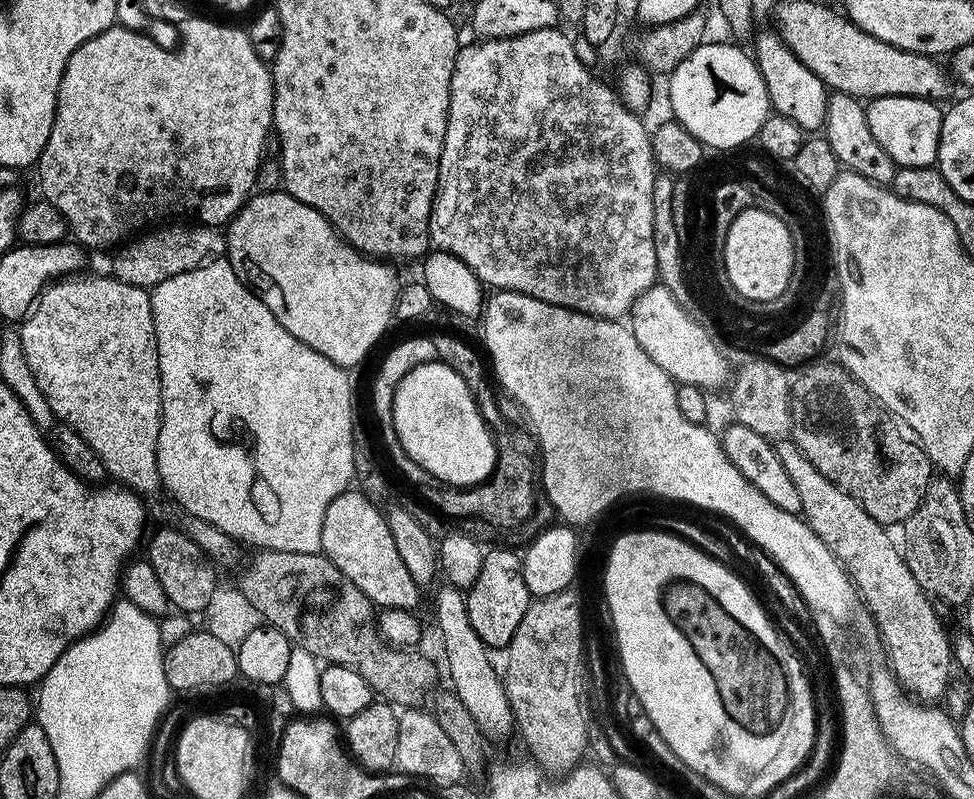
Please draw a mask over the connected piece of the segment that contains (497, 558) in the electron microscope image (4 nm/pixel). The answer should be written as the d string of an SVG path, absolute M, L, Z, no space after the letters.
M488 548L484 553L478 578L474 580L472 587L467 589L466 599L470 626L474 626L474 634L478 634L478 638L482 638L482 642L487 644L489 649L507 649L514 638L514 630L518 630L528 605L534 599L528 592L523 577L521 553L511 552L508 548Z

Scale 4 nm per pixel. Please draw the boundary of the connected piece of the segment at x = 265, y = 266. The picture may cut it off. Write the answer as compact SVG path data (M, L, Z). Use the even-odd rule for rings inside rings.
M277 190L275 192L256 192L248 197L248 201L238 210L238 214L226 225L228 265L234 270L234 274L260 301L268 307L270 314L274 314L276 321L280 323L298 342L304 342L312 350L316 350L330 362L334 362L339 368L352 370L355 364L360 364L368 356L368 351L379 342L384 336L384 331L388 328L388 323L393 323L396 296L400 292L402 280L396 277L396 272L391 263L382 260L373 260L371 256L365 256L356 248L352 248L345 240L336 233L336 227L329 222L318 210L298 202L286 191Z

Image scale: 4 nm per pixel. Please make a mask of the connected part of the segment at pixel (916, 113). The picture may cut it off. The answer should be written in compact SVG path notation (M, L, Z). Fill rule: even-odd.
M883 96L867 101L866 107L874 139L878 141L878 146L882 146L882 150L886 150L886 154L890 154L897 166L931 168L936 164L940 131L944 121L939 103L913 96Z

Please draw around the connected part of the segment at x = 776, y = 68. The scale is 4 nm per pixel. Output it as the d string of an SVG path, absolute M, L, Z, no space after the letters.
M775 30L757 31L754 37L755 44L754 59L766 82L771 111L777 116L785 116L798 122L798 126L804 129L805 133L819 133L824 127L829 89L820 81L818 74L814 74L806 66L802 66L802 62L788 49L779 32Z

